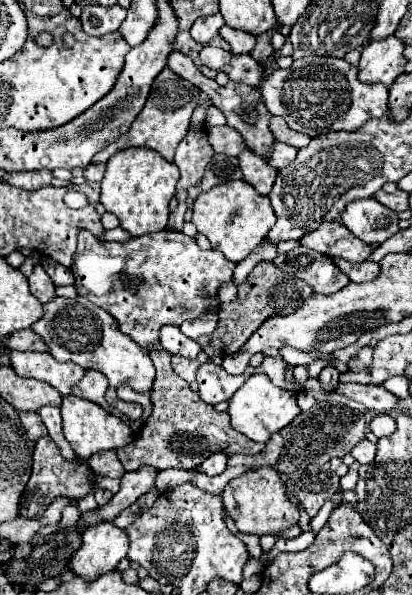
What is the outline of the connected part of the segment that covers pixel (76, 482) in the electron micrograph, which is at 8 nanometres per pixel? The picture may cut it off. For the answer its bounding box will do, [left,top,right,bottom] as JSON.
[18,436,92,518]

